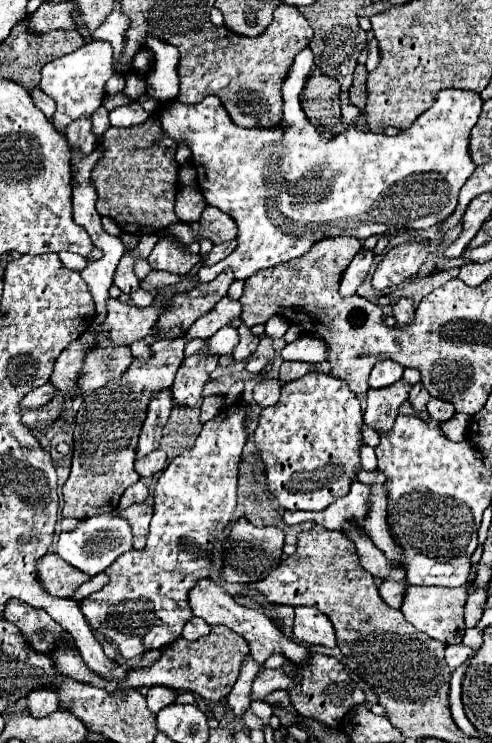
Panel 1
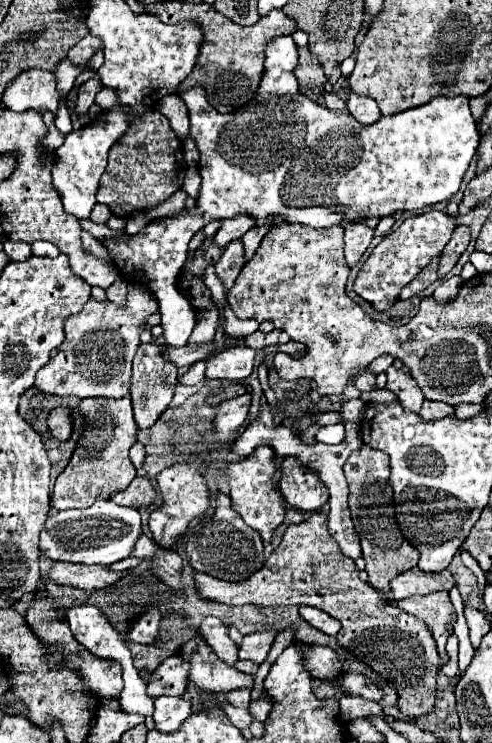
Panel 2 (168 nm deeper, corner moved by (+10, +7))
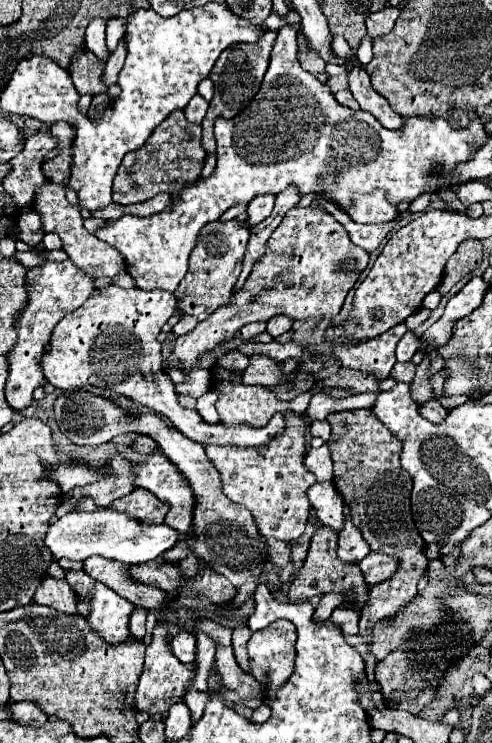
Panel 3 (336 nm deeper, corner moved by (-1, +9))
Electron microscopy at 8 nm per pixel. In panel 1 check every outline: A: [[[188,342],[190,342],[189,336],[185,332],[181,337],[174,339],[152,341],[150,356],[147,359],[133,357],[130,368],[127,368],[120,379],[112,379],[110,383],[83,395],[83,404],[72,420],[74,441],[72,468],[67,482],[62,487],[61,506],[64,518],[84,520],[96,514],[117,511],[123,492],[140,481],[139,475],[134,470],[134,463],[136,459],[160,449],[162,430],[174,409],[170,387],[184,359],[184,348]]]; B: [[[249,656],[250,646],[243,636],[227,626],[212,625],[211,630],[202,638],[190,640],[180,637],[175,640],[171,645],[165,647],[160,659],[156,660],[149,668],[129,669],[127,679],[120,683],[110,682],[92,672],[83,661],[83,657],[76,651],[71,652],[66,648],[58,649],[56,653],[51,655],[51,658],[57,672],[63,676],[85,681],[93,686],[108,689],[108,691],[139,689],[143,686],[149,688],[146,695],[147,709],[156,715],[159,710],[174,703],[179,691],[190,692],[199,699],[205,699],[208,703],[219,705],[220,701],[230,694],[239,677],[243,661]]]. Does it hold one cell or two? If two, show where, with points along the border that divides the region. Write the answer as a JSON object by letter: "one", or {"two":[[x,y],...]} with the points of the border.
{"A":{"two":[[169,389],[159,391],[148,402],[145,417],[138,433],[135,449],[136,458]]},"B":{"two":[[148,687],[150,685],[164,685],[178,691]]}}

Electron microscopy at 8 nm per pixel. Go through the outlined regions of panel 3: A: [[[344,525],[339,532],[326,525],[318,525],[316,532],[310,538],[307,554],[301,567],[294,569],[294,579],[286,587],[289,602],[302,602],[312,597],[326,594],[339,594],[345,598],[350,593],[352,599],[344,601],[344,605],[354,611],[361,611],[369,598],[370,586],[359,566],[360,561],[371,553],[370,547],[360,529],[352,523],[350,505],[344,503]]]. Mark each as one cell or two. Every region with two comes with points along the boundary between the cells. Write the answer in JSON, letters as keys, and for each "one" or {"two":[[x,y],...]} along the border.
{"A":{"two":[[337,532],[337,556],[346,562],[356,562],[358,564]]}}

